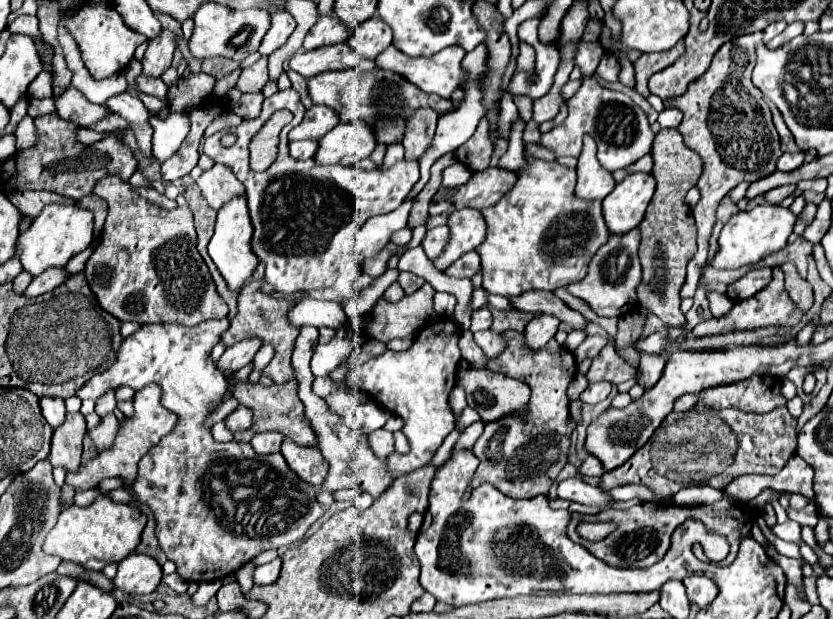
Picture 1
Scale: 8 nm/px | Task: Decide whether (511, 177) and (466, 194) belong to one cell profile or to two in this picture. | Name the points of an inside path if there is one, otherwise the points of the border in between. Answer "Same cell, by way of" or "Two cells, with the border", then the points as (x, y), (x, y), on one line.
Same cell, by way of (488, 185)

